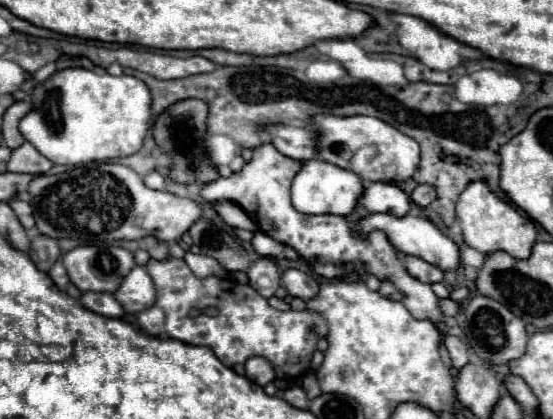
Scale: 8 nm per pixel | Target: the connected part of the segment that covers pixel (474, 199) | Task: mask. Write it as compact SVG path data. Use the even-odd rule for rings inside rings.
M473 181L459 195L457 219L461 223L465 243L469 247L477 249L485 257L495 251L505 251L515 259L527 259L537 241L535 222L531 221L523 211L519 211L515 205L509 205L509 203L501 201L497 195L493 195L489 191L487 183L483 183L483 181Z

